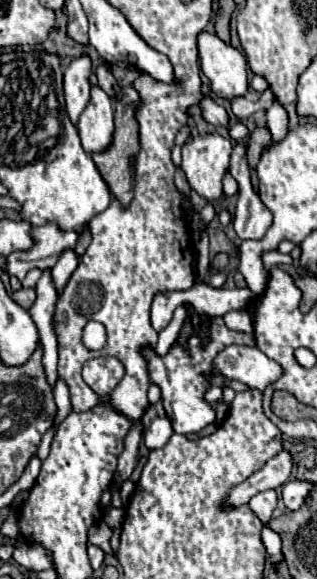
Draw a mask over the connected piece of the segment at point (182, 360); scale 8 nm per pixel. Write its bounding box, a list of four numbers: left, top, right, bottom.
[143,315,255,435]

